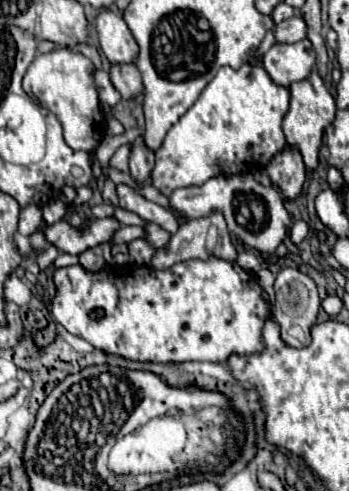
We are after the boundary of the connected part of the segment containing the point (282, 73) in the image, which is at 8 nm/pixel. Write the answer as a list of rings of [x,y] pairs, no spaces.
[[[302,39],[298,43],[276,43],[262,57],[268,75],[282,87],[306,79],[310,75],[310,69],[314,69],[314,61],[316,55],[308,39]]]

